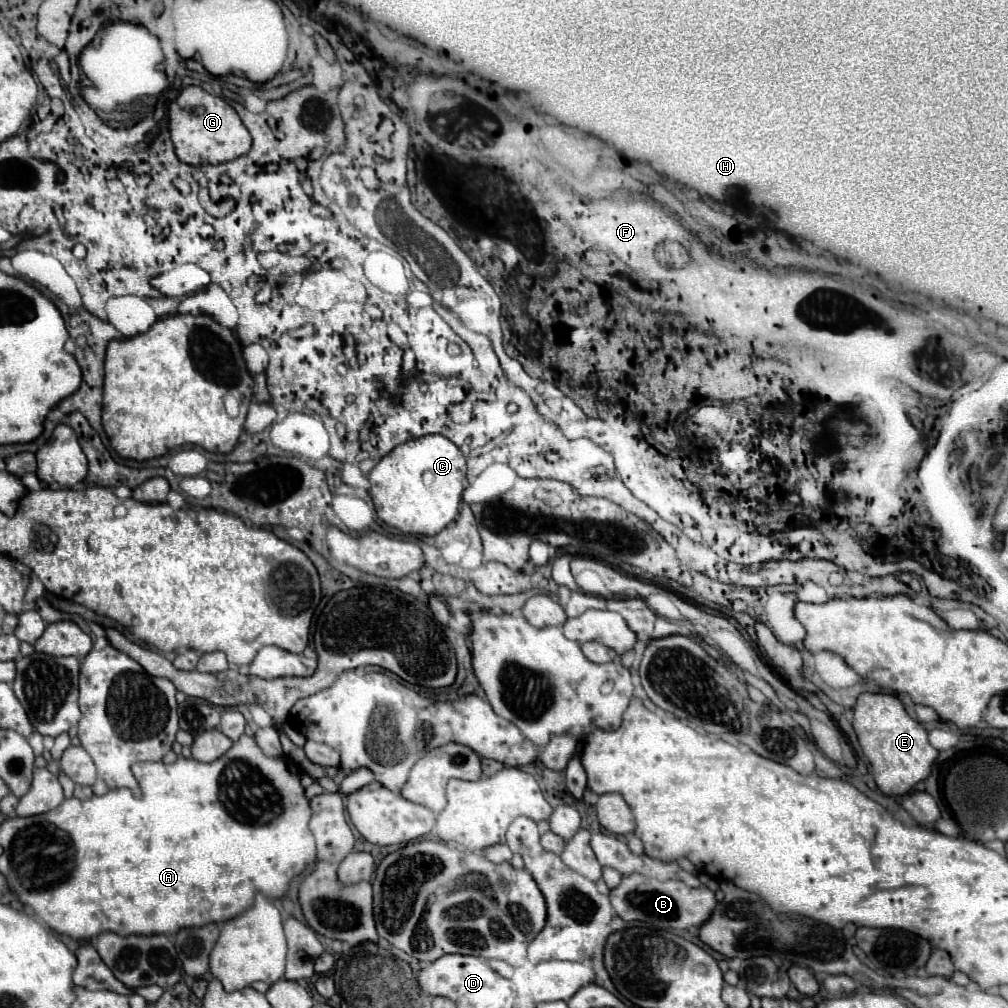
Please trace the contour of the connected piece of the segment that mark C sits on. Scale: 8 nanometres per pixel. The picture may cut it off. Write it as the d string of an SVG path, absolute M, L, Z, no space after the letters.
M426 435L390 451L368 475L376 515L410 535L436 535L454 521L466 481L466 459L444 435Z

